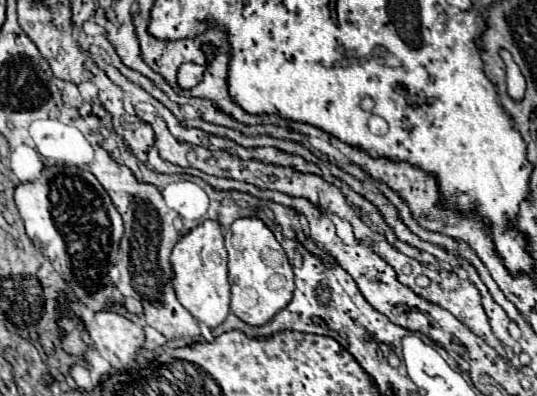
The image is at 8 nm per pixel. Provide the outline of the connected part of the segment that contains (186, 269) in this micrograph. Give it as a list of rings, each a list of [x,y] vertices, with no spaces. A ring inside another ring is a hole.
[[[206,220],[174,246],[174,290],[180,304],[210,330],[218,328],[230,314],[230,284],[226,276],[226,248],[222,244],[222,228],[214,220]]]

